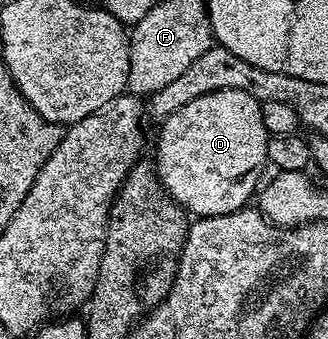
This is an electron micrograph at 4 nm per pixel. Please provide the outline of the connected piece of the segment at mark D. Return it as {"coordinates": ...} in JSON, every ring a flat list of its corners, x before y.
{"coordinates":[[224,89,223,91,213,91,204,97,196,97,196,101,188,101,188,105,184,105,184,109,176,109,176,113,172,113,172,117,161,120,158,131,158,152,152,156,153,162,156,164,158,172,158,180,164,185,167,193,174,198,187,212,194,217,205,217,207,215,227,215,233,211,240,211,247,206,255,198,256,192,259,190,260,182,258,178,262,175,262,170,267,170,266,154,268,153,268,136,264,129,264,117,262,116,262,104,258,100,252,98,248,93,237,91,236,89]]}

